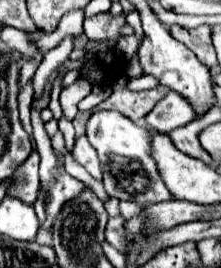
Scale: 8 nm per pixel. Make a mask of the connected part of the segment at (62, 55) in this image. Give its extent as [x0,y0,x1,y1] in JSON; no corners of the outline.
[32,36,76,96]

